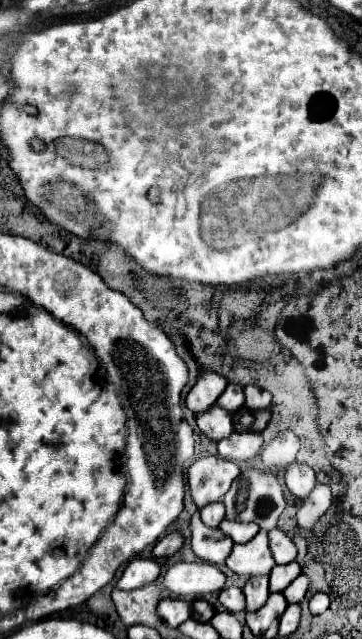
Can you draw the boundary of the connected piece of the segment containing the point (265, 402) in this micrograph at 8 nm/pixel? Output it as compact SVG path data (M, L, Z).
M247 385L245 387L245 407L251 411L267 409L271 405L271 393L263 391L257 385Z

